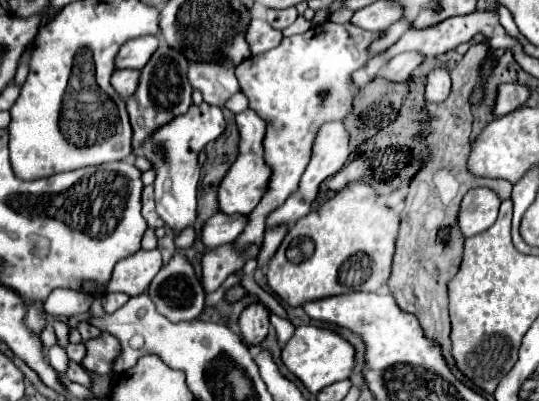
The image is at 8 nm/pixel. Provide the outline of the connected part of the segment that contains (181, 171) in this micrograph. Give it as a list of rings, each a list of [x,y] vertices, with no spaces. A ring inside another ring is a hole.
[[[209,103],[191,105],[185,115],[179,115],[173,119],[173,123],[167,123],[167,127],[161,127],[157,135],[153,135],[153,141],[147,143],[147,147],[141,149],[141,155],[153,161],[157,179],[155,179],[155,203],[157,213],[165,221],[167,227],[171,227],[173,237],[177,237],[185,227],[191,227],[197,219],[197,183],[199,183],[199,165],[197,157],[203,151],[203,147],[217,139],[225,129],[225,119],[219,107],[213,107]]]

